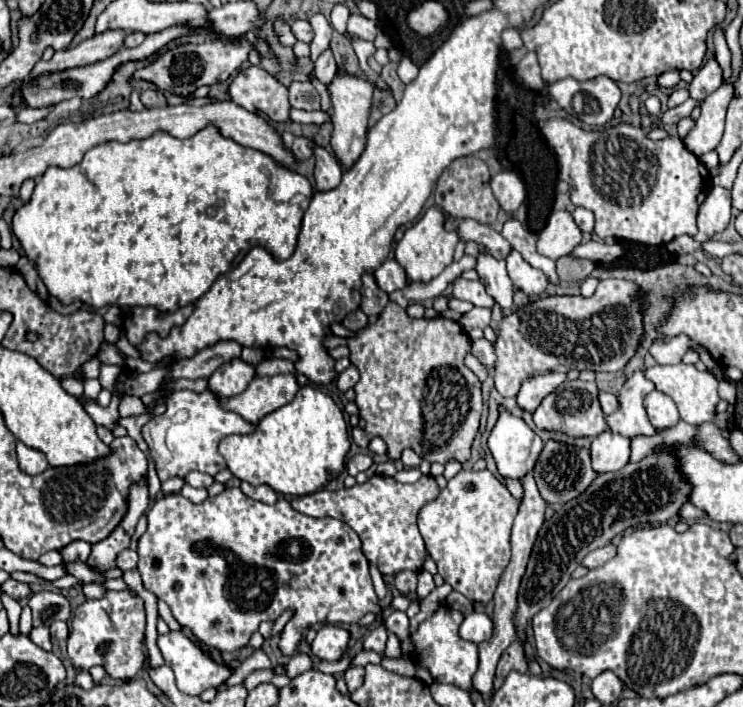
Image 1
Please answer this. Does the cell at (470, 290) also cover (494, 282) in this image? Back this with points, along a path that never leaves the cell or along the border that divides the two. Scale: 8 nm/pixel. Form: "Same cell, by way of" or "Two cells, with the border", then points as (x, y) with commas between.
Two cells, with the border (479, 280), (484, 284), (484, 287), (486, 288), (488, 295), (491, 295), (494, 298), (495, 302)

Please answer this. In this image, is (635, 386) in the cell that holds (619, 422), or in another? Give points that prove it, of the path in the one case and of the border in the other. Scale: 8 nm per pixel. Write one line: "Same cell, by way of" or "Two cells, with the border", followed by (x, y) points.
Same cell, by way of (624, 423)

